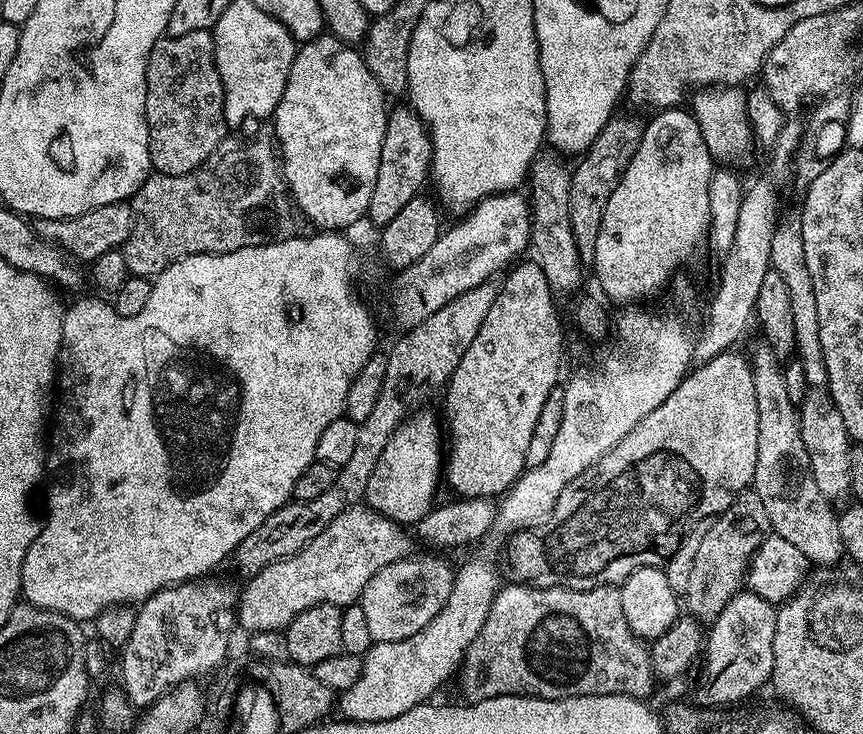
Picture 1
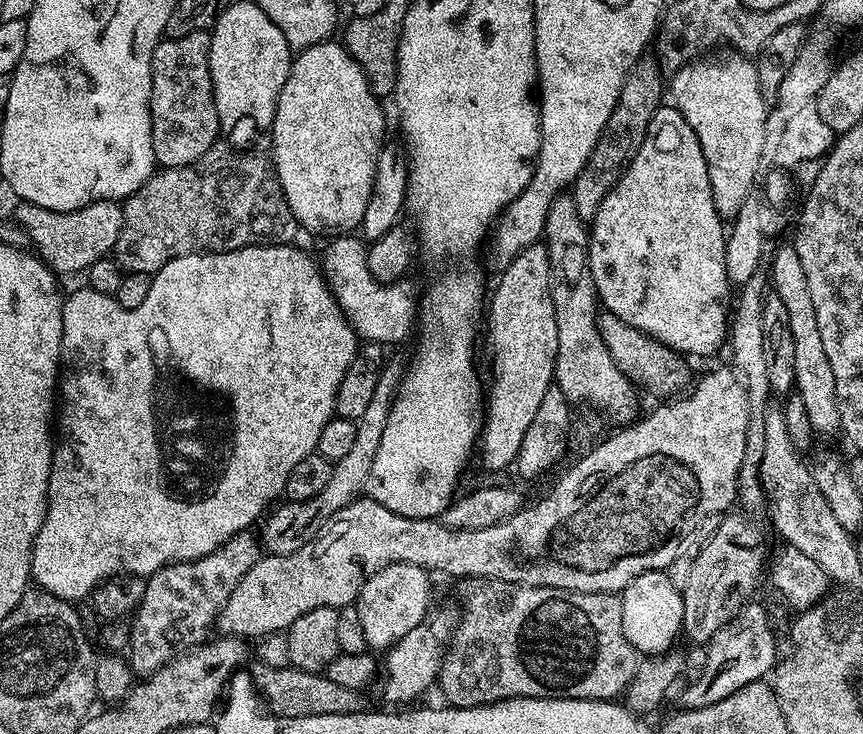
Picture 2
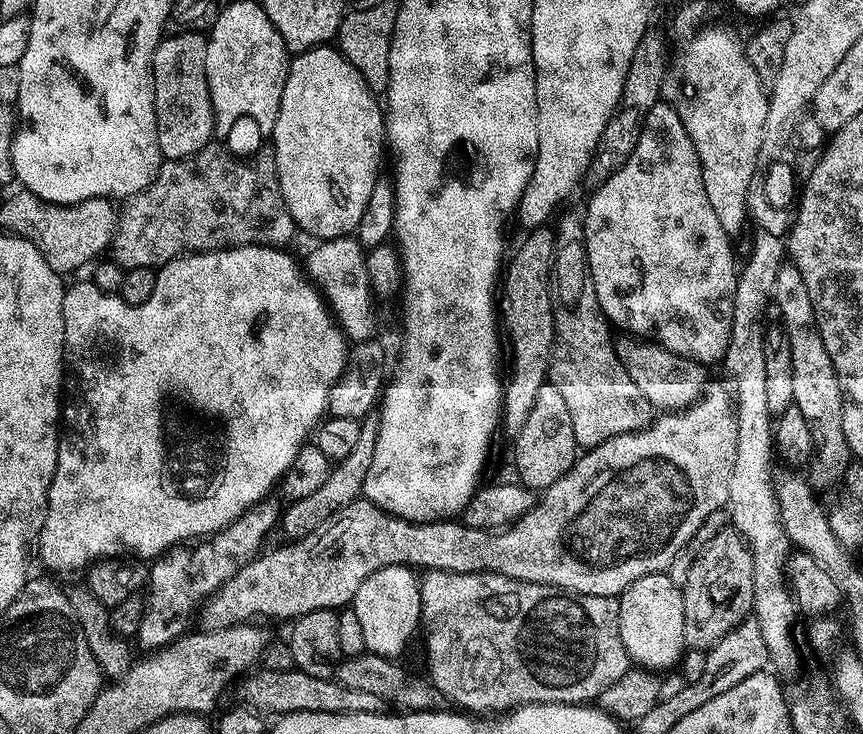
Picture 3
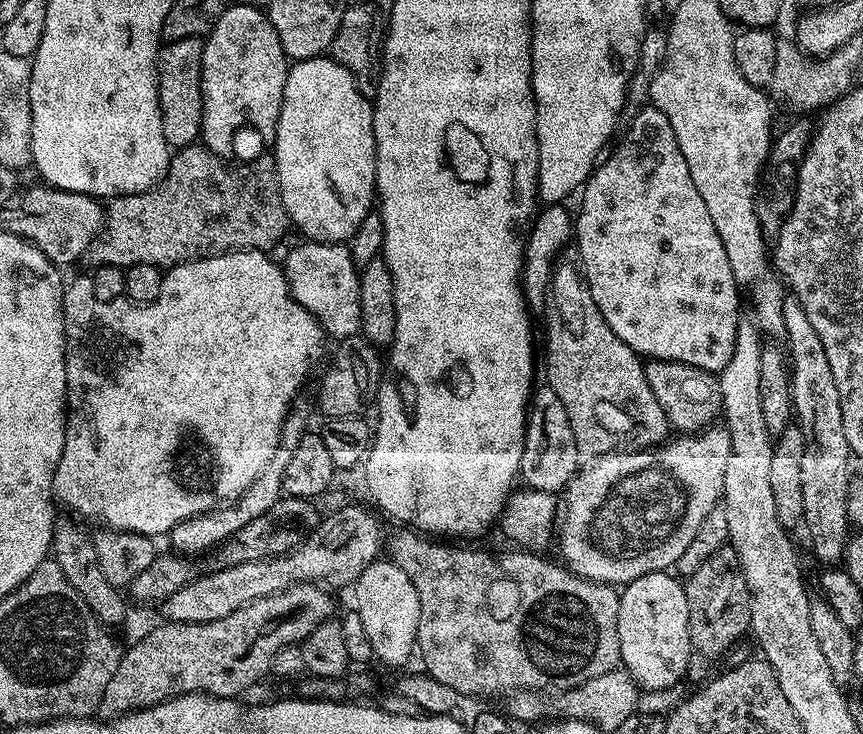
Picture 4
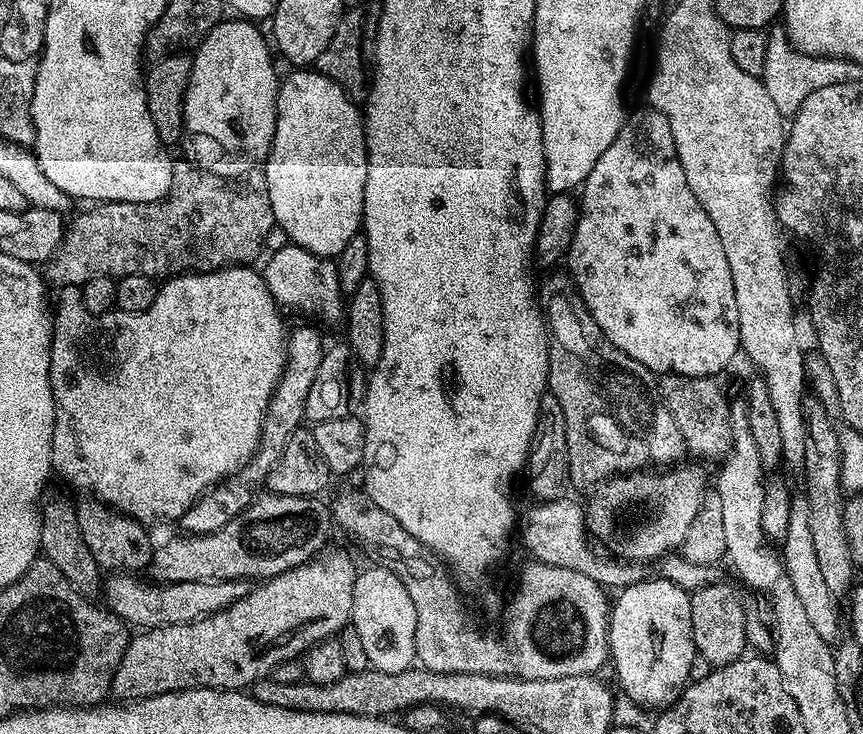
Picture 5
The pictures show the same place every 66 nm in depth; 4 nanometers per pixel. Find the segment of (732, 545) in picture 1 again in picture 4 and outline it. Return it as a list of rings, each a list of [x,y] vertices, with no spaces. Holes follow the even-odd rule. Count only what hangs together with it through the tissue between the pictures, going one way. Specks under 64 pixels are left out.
[[[731,546],[719,548],[702,566],[692,571],[683,581],[686,606],[690,610],[690,638],[692,647],[703,656],[719,658],[740,639],[749,635],[752,627],[752,595],[744,574],[740,571],[740,559]]]

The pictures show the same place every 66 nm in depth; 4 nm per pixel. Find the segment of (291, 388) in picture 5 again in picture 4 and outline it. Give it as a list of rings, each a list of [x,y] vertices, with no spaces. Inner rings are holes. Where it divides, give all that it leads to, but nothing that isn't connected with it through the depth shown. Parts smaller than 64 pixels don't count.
[[[293,407],[284,420],[284,425],[280,431],[280,445],[274,450],[274,458],[270,458],[266,470],[231,506],[220,506],[213,511],[204,513],[203,516],[193,516],[191,520],[172,529],[170,539],[172,539],[173,546],[177,548],[173,549],[180,554],[204,552],[207,548],[212,547],[215,549],[217,546],[223,545],[228,537],[245,528],[250,522],[254,522],[254,518],[269,512],[275,506],[276,501],[281,499],[284,487],[284,471],[286,466],[290,466],[290,458],[294,458],[294,450],[298,450],[298,442],[304,437],[304,433],[309,431],[309,428],[307,410]]]

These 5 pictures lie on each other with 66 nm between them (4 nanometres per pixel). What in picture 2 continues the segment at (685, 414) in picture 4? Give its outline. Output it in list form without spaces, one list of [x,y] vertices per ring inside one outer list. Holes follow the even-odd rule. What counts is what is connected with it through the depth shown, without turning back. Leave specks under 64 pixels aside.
[[[607,310],[601,311],[597,315],[596,321],[598,330],[602,334],[614,362],[623,370],[629,380],[633,382],[641,380],[650,391],[657,392],[660,398],[675,397],[693,383],[694,375],[692,376],[691,370],[688,369],[689,361],[681,353],[667,348],[664,344],[659,344],[654,337],[647,336],[634,326],[622,322]]]

